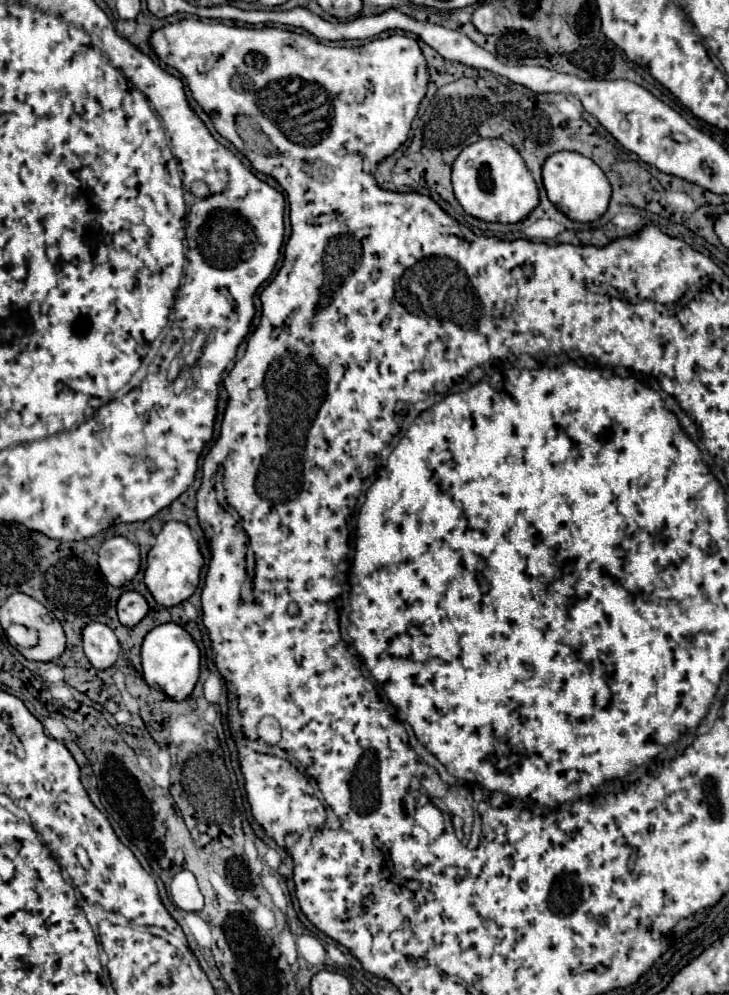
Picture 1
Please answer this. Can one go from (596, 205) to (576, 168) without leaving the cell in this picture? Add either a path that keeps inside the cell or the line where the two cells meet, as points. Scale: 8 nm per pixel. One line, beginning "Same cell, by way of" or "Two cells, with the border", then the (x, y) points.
Same cell, by way of (577, 184)

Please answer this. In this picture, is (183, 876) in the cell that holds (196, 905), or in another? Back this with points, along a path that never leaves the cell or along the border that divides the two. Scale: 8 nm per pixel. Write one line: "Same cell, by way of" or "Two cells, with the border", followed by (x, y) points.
Same cell, by way of (190, 891)

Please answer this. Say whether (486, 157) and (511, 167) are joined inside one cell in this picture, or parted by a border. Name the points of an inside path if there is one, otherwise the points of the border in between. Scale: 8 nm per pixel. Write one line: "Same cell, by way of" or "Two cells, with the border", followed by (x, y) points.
Same cell, by way of (498, 163)

